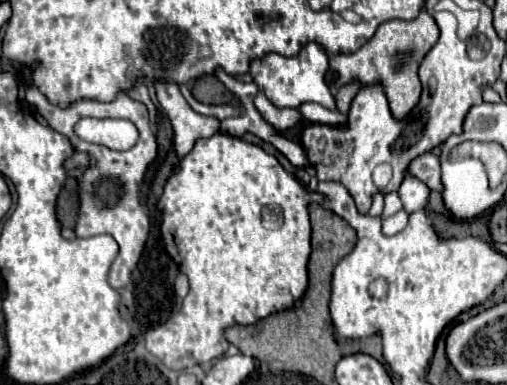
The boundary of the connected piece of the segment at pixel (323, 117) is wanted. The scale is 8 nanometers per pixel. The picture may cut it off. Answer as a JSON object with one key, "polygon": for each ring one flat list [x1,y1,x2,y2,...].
{"polygon":[[305,103,299,107,303,117,311,123,323,123,323,125,347,125,347,115,341,115,339,111,327,111,325,107,319,107,317,103]]}

